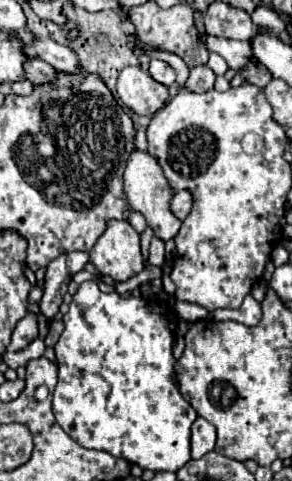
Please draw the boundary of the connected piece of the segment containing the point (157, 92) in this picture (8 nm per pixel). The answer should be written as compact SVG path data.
M128 66L120 72L118 94L132 112L142 116L154 116L168 100L168 88L140 66Z

